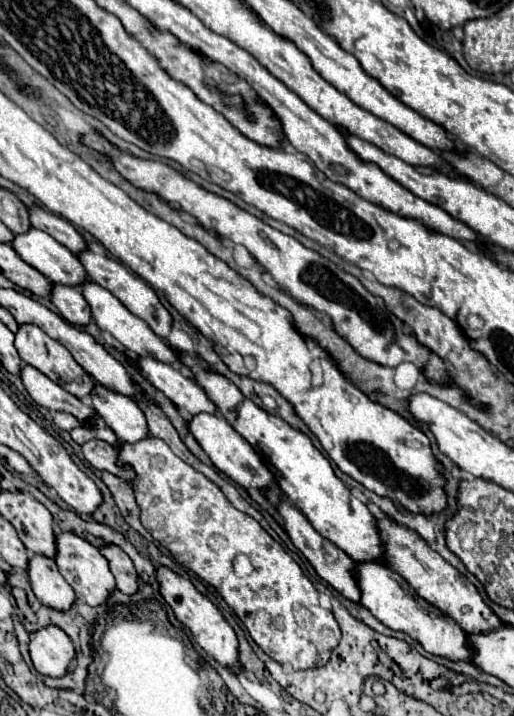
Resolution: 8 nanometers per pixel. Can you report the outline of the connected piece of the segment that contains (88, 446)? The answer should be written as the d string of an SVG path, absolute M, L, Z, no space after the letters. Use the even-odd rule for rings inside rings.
M92 439L82 445L82 453L92 467L96 467L100 471L108 471L108 473L124 479L128 485L132 485L132 477L136 477L132 473L132 465L118 465L116 463L116 449L112 445L108 445L106 441Z

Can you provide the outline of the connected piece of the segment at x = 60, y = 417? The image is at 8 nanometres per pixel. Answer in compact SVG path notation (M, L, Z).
M56 411L56 413L52 415L52 419L54 419L54 423L56 423L60 429L64 429L64 431L72 431L74 427L80 427L80 425L82 425L74 415L64 413L64 411Z

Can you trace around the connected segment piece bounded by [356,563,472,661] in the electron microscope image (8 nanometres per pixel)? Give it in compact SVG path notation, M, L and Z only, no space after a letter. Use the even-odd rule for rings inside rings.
M356 563L356 579L358 587L362 591L360 605L366 607L376 619L380 619L386 627L394 631L402 631L416 639L430 655L444 657L450 661L472 661L472 649L464 645L464 629L452 621L452 617L444 617L440 609L434 605L428 605L428 601L420 601L412 593L412 587L400 577L398 573L392 573L382 563Z

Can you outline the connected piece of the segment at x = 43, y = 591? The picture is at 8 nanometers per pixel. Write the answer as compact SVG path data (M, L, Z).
M34 555L28 561L28 577L32 591L40 599L40 603L58 611L66 611L74 603L76 593L58 573L54 559L44 555Z

